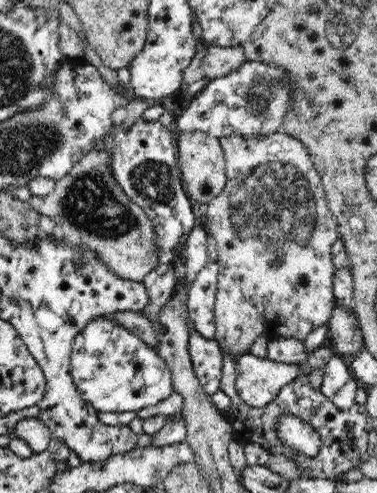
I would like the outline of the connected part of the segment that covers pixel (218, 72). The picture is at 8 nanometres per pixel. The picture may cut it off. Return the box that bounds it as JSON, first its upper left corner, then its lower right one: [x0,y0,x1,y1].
[203,45,248,80]

